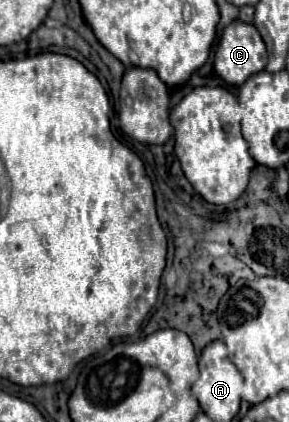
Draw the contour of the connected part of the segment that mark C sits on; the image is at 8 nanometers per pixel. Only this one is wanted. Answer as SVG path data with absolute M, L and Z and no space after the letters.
M235 19L231 25L227 25L223 29L219 47L215 49L213 69L225 83L241 85L255 71L263 71L265 65L267 65L267 49L265 49L265 43L263 43L259 31L251 23L243 23L239 19Z

